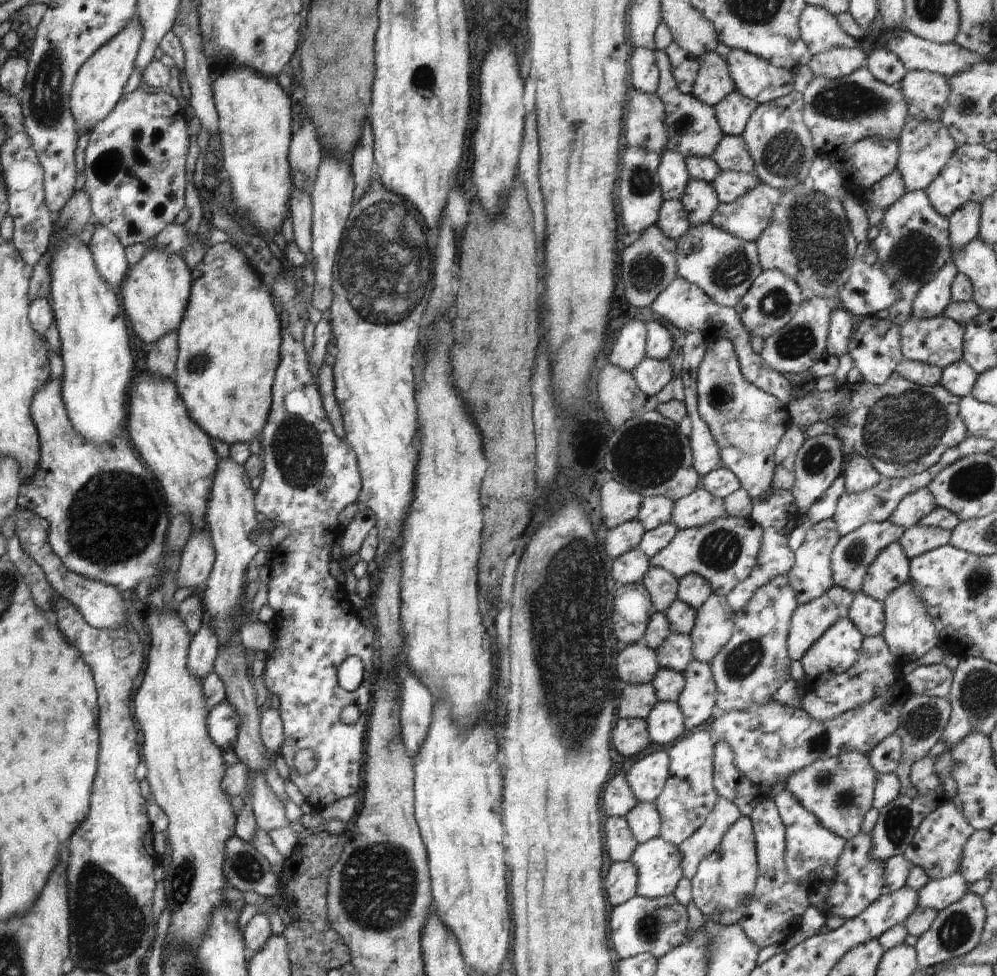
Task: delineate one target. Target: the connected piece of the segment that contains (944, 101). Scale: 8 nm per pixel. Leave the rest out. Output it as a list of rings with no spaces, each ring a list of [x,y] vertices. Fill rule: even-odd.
[[[908,71],[898,85],[904,95],[910,118],[941,122],[942,110],[948,106],[948,77],[928,71]]]

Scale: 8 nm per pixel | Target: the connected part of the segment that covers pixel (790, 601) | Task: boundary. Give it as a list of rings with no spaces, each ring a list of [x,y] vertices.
[[[786,575],[777,576],[758,588],[750,602],[740,612],[735,612],[734,634],[711,662],[718,713],[756,710],[754,706],[768,704],[778,688],[790,679],[787,636],[792,614],[798,606]]]

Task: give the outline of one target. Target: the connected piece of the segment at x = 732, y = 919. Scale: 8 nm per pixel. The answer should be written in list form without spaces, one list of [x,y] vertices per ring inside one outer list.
[[[742,815],[730,826],[715,852],[705,856],[691,879],[692,900],[706,921],[730,926],[744,916],[750,899],[754,896],[758,876],[754,824]]]

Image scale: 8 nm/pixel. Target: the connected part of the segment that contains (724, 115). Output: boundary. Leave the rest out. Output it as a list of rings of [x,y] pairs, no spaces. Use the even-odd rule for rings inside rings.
[[[732,91],[722,102],[713,106],[720,130],[725,135],[742,136],[747,122],[758,105],[754,100],[742,96],[740,92]]]

